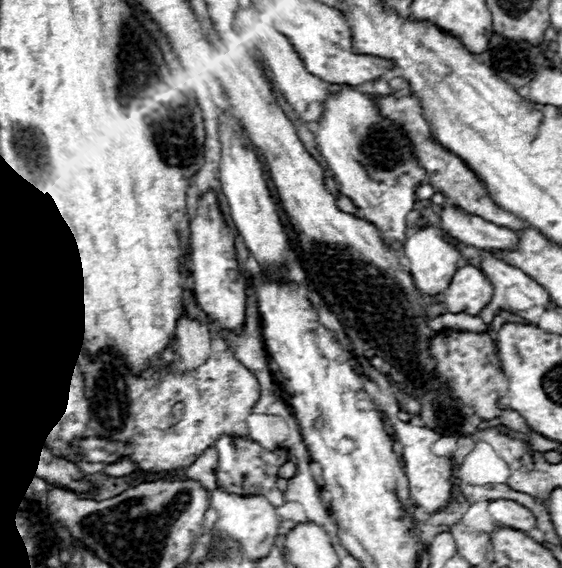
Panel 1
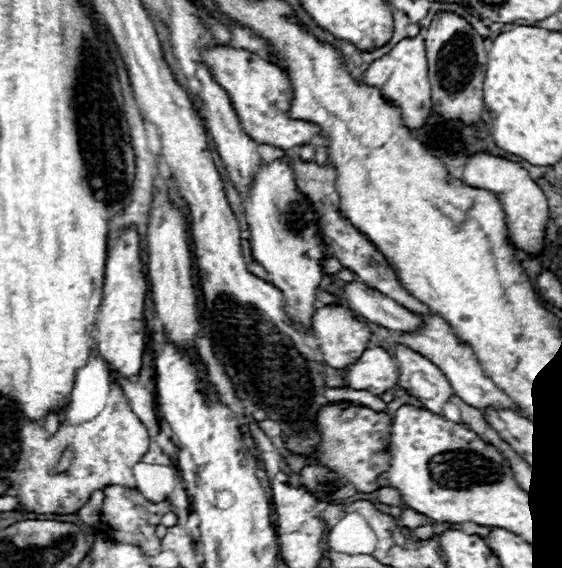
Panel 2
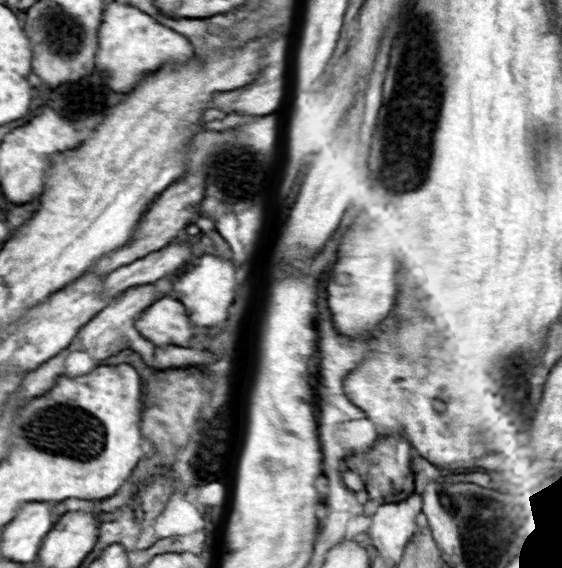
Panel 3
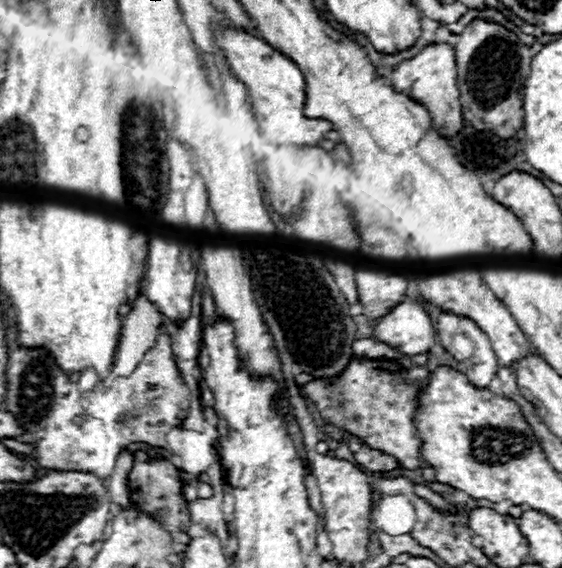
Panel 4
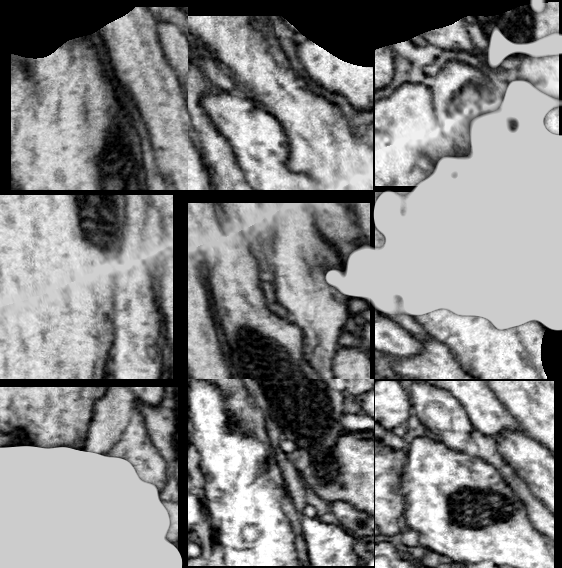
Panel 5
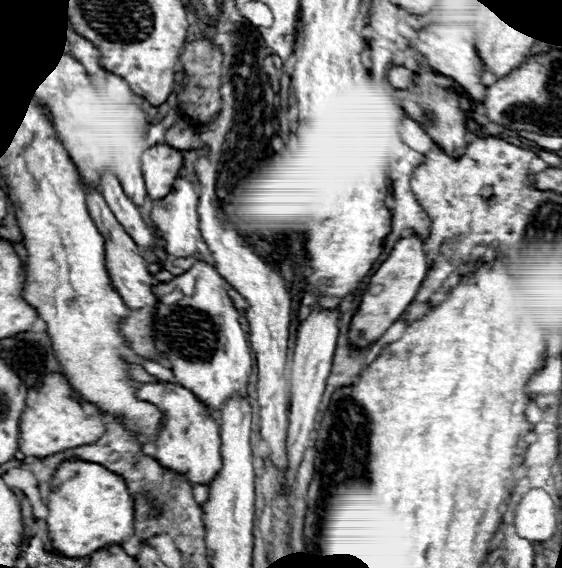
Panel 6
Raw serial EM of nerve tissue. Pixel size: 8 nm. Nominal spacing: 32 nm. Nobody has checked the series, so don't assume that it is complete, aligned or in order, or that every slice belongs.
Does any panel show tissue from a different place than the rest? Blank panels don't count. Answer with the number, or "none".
none

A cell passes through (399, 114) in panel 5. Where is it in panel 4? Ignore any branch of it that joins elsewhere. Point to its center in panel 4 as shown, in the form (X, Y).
(431, 77)

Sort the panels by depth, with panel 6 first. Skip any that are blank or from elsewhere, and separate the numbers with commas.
6, 3, 1, 2, 5, 4

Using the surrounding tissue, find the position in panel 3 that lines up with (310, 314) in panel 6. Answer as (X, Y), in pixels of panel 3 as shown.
(293, 230)

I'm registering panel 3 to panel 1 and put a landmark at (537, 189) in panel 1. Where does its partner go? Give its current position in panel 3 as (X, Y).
(85, 234)

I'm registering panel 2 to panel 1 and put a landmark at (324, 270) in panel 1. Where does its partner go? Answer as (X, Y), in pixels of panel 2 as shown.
(225, 331)

